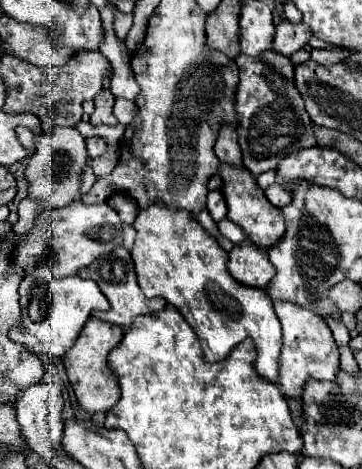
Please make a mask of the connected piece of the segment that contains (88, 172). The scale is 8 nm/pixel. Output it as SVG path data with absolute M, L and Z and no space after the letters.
M89 157L89 159L87 160L87 167L85 167L85 169L83 170L82 175L82 185L81 185L82 194L88 193L96 181L96 177L93 173L91 163L92 159Z

